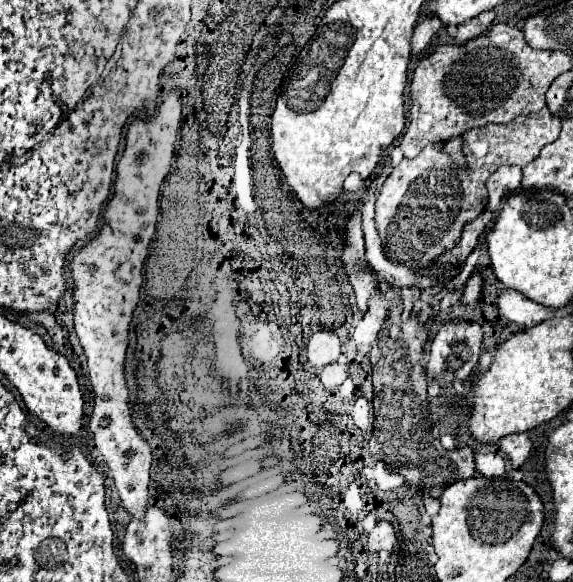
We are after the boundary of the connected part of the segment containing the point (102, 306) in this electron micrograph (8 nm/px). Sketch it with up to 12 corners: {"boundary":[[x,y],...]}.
{"boundary":[[180,100],[132,120],[98,236],[68,262],[88,428],[144,520],[152,454],[124,358]]}

